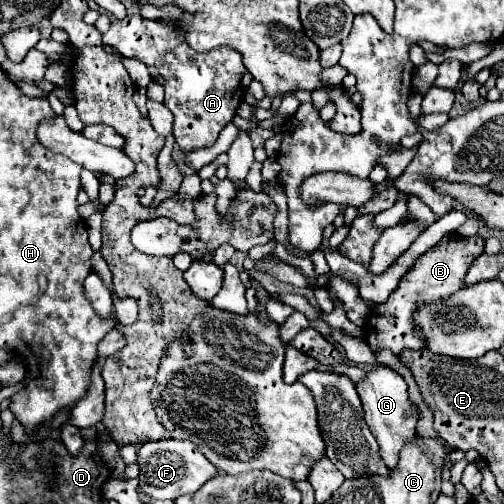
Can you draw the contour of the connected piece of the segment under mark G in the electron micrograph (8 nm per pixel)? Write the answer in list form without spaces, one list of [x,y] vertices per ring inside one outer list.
[[[379,365],[373,371],[369,371],[367,379],[357,383],[357,391],[359,391],[361,403],[363,403],[365,421],[367,421],[369,429],[373,431],[373,435],[381,447],[379,455],[385,461],[385,465],[389,469],[393,469],[397,465],[397,457],[399,457],[399,451],[403,449],[403,445],[415,441],[415,437],[417,437],[417,433],[415,433],[417,419],[415,419],[411,405],[409,405],[407,383],[393,369]]]

